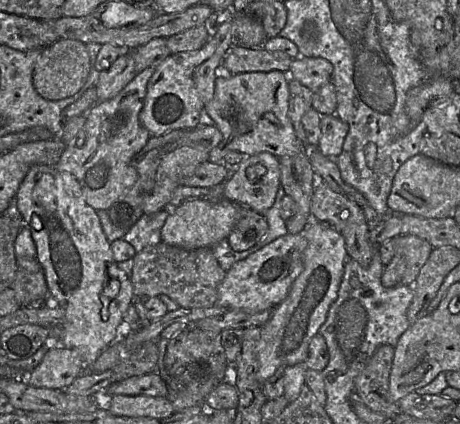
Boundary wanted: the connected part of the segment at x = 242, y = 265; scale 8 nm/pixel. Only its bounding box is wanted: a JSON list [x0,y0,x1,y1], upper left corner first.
[216,233,307,312]

